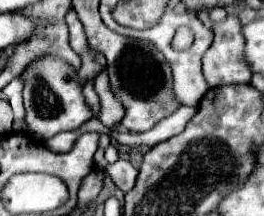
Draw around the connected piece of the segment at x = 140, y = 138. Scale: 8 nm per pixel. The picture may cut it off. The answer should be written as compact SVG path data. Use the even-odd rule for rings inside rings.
M180 106L172 116L166 116L164 120L160 120L160 124L156 124L156 128L142 132L142 134L132 134L132 132L116 132L112 138L118 144L144 144L144 146L156 146L158 142L164 142L176 134L180 134L184 130L184 126L194 118L194 114L198 112L198 108L188 108L188 106Z

